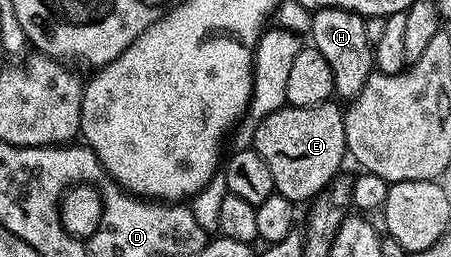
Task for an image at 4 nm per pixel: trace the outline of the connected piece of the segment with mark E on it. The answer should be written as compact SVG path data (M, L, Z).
M334 102L311 108L284 106L268 114L268 118L257 121L252 132L252 147L264 162L268 162L277 195L295 202L310 202L334 183L341 173L338 171L342 168L342 159L345 161L348 156L345 121L343 109L338 109Z

